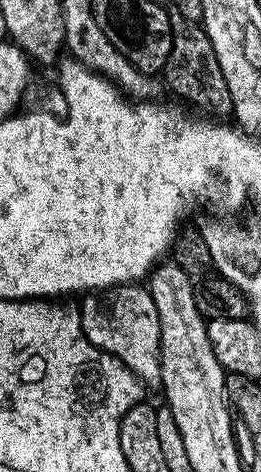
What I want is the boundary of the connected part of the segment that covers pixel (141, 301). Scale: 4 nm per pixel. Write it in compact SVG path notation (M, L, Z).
M130 286L126 292L126 312L109 312L97 304L97 299L86 298L80 307L82 317L82 329L92 342L102 352L112 354L136 378L142 381L143 385L154 386L162 383L162 351L160 350L160 314L156 310L156 302L152 302L149 291L142 286Z

